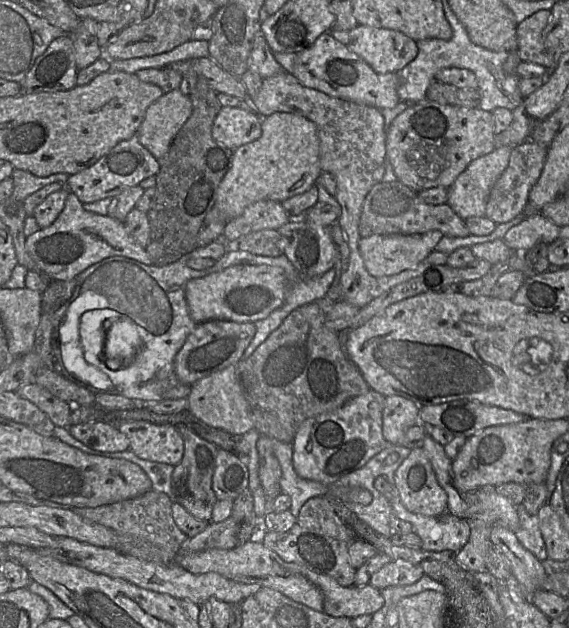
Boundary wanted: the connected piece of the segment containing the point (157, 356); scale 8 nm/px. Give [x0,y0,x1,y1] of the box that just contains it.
[56,237,336,404]

